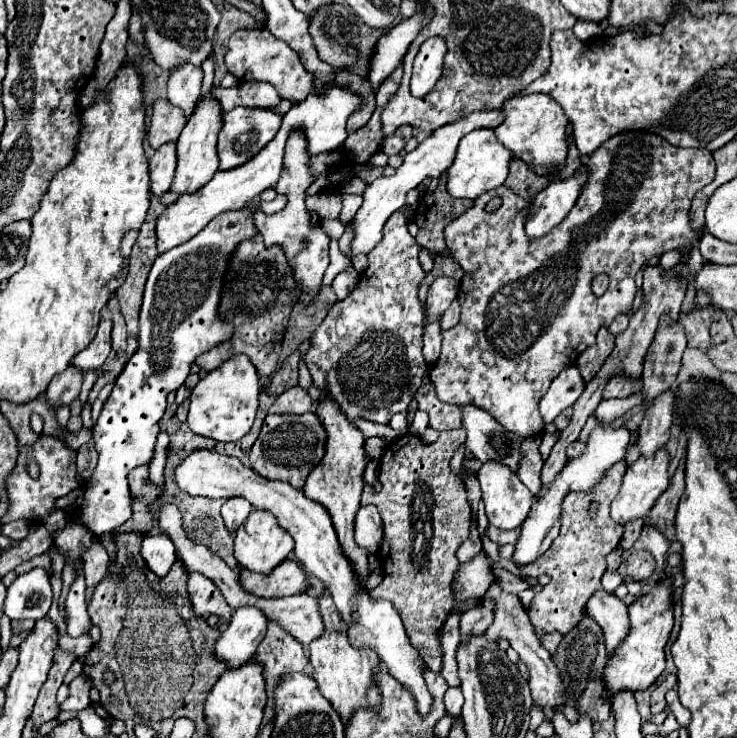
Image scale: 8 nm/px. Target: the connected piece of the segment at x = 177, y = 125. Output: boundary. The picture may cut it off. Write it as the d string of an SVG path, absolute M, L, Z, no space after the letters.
M168 99L156 101L152 109L152 123L148 129L148 145L152 149L158 149L164 143L176 141L184 125L186 125L186 117L180 111L180 107L172 105Z

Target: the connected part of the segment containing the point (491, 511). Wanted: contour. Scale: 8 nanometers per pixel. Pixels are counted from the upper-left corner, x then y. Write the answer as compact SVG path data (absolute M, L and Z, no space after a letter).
M496 461L482 465L478 481L482 485L482 501L490 525L504 531L518 529L530 511L534 495L508 467Z

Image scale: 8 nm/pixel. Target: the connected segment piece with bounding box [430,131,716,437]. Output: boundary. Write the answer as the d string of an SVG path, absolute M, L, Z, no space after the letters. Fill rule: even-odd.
M620 133L614 135L612 139L608 139L602 147L596 149L594 155L590 155L588 159L588 169L590 169L590 179L584 185L576 205L572 207L572 211L568 213L568 217L554 227L548 235L542 235L540 239L528 239L524 231L524 224L529 212L531 203L521 197L516 197L516 193L508 191L504 185L500 185L498 189L486 191L484 195L480 195L474 205L460 215L458 219L454 219L452 223L446 225L444 229L444 239L446 245L450 249L450 257L464 269L464 277L460 281L460 293L458 293L458 301L462 307L460 313L460 323L448 331L442 331L442 353L438 357L438 361L434 363L432 371L430 371L430 381L434 381L434 389L436 389L436 397L444 403L452 403L452 405L476 405L484 411L488 411L500 425L504 425L508 431L514 431L522 437L528 435L540 435L544 433L544 423L540 419L540 411L538 411L538 403L544 397L544 391L548 391L548 383L552 383L552 379L568 365L576 363L576 357L594 343L596 333L600 327L608 327L616 315L620 313L628 313L632 309L632 301L636 295L636 283L634 277L636 273L642 269L642 265L650 259L650 257L660 257L670 249L678 249L682 251L684 247L692 247L700 241L700 235L696 231L692 231L690 227L690 219L688 219L688 211L690 211L690 201L694 197L696 191L700 191L704 185L708 185L716 173L716 165L712 159L712 153L708 149L684 149L684 147L672 147L670 143L666 143L662 137L658 135L650 135L650 133ZM492 197L502 197L502 205L498 211L494 213L486 213L484 205L492 199ZM598 273L606 273L610 277L610 287L602 297L596 297L591 289L591 281Z

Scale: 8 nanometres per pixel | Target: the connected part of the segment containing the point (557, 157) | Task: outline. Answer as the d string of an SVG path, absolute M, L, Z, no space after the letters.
M532 93L526 97L512 97L504 103L504 123L498 125L496 137L498 141L512 151L514 157L528 163L536 175L550 175L556 167L564 165L564 159L568 157L568 117L564 115L564 109L548 95Z

